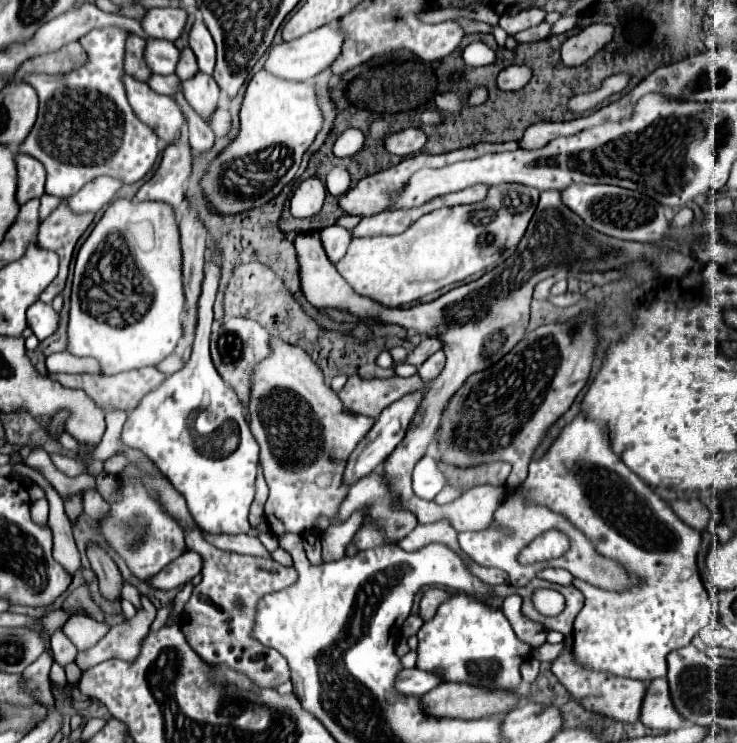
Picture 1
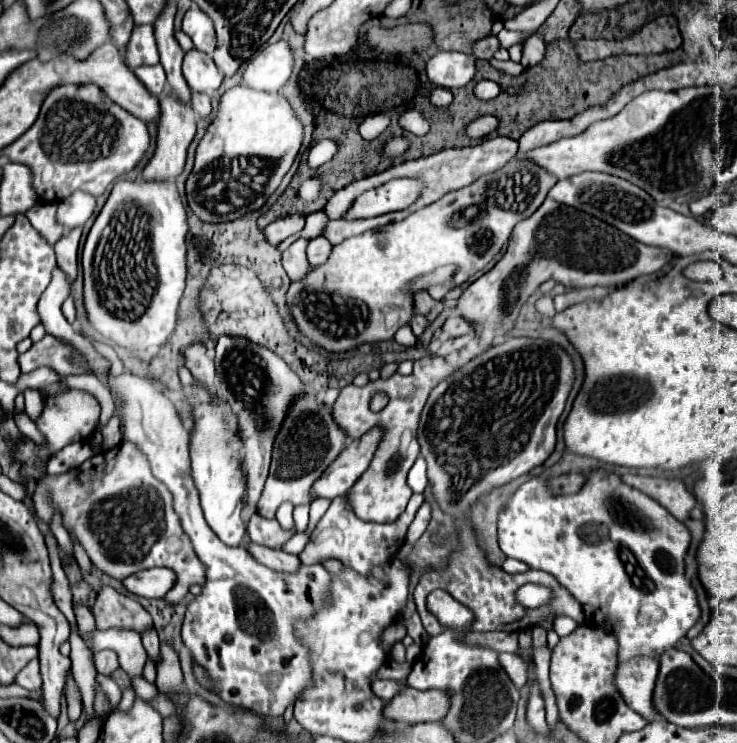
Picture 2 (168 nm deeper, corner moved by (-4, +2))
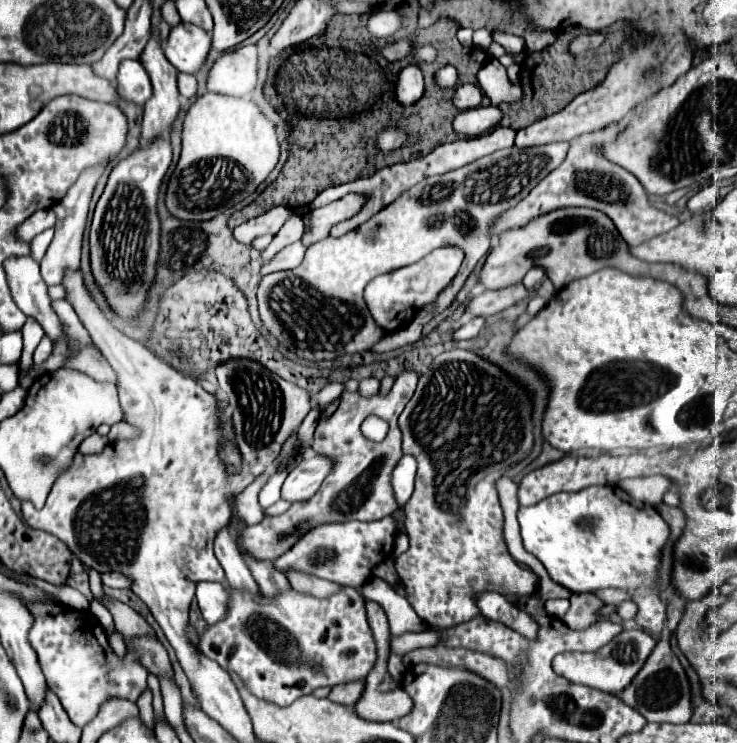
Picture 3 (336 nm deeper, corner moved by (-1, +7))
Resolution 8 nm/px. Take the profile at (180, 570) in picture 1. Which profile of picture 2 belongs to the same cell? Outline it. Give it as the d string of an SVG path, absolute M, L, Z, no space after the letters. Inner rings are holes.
M154 567L154 569L138 571L138 573L122 579L122 585L138 597L160 599L174 585L174 573L170 569L164 569L164 567Z

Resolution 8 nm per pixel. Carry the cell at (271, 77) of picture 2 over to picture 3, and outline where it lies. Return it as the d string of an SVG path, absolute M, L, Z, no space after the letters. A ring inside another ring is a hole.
M239 46L225 52L211 68L207 88L209 92L243 96L255 90L259 70L257 46Z

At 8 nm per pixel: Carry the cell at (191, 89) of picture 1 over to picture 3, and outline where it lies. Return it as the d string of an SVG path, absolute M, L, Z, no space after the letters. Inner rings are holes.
M179 24L171 30L165 56L179 72L197 74L207 60L209 48L211 36L207 32L191 24Z

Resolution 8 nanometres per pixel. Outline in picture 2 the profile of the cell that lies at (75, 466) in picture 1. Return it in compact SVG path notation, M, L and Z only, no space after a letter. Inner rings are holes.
M25 411L14 416L14 420L17 427L21 428L21 432L25 432L25 436L32 439L38 445L44 444L45 439L43 435L38 431L36 424L29 419Z

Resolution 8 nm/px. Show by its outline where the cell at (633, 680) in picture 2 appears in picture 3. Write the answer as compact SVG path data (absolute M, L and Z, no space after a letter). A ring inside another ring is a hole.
M623 630L615 642L603 646L599 652L591 652L591 654L581 654L581 652L563 652L559 656L555 656L553 660L553 670L575 682L575 684L585 684L609 694L621 694L631 682L633 678L639 674L639 668L643 668L645 660L649 658L649 654L653 652L653 648L657 646L655 638L651 638L647 632L643 630Z

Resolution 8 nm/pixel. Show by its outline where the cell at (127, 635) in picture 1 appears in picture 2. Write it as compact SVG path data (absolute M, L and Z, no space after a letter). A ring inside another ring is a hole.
M132 677L132 687L136 691L136 697L144 699L144 701L150 701L150 697L154 697L154 691L158 691L152 683L148 683L144 677Z

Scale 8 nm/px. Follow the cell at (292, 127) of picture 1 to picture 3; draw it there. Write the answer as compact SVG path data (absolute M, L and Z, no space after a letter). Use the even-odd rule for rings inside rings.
M207 92L187 110L183 122L183 150L179 164L167 186L167 208L181 220L211 220L213 216L231 210L247 196L251 196L273 172L279 162L279 138L275 124L261 112L261 108L251 100L251 92L243 96L223 96Z

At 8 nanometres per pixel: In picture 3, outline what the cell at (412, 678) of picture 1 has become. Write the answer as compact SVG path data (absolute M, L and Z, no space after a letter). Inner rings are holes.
M353 680L341 686L335 686L329 694L329 700L345 706L355 706L357 700L361 698L361 692L365 690L365 680Z

